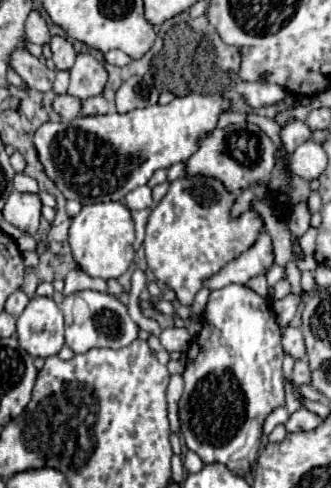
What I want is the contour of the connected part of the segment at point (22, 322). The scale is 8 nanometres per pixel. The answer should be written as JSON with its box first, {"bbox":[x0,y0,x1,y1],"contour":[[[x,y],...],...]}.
{"bbox":[16,297,64,357],"contour":[[[34,297],[16,321],[18,339],[32,357],[58,355],[64,347],[64,317],[50,297]]]}

